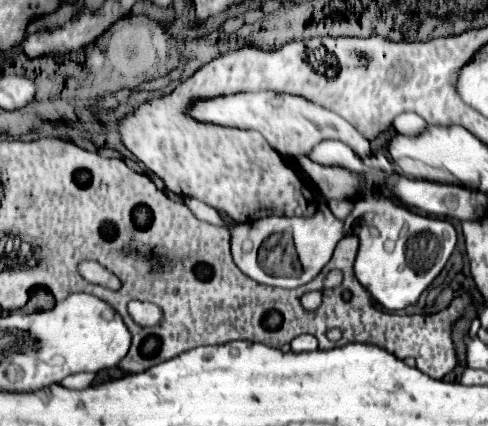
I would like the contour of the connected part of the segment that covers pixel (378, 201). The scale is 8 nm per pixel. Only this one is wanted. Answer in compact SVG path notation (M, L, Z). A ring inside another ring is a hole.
M380 192L366 194L364 198L360 198L354 204L352 214L344 220L344 228L346 234L356 234L360 238L360 250L354 264L356 278L372 294L372 298L380 302L386 310L402 310L414 304L420 298L420 294L430 286L430 282L440 274L440 270L444 268L456 246L456 230L448 220L414 214L408 208L396 206Z

